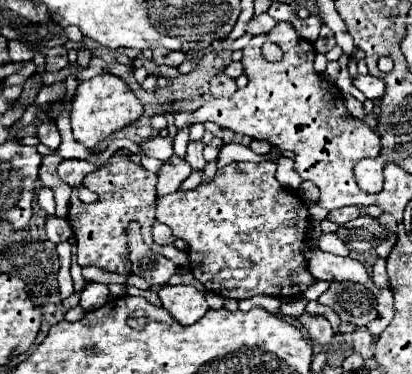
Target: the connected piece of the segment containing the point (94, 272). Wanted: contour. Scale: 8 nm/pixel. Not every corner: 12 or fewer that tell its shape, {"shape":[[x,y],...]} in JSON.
{"shape":[[85,266],[83,278],[87,282],[119,282],[125,284],[123,274],[107,272],[97,266]]}

